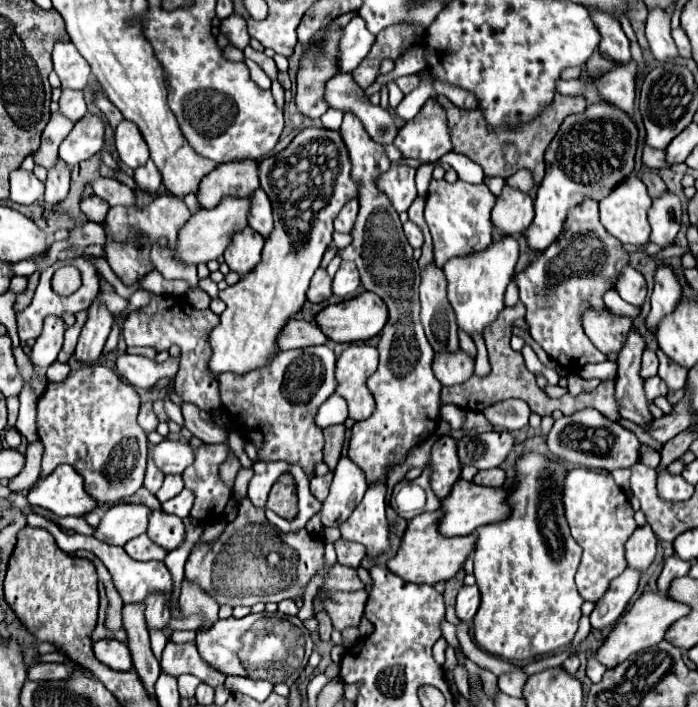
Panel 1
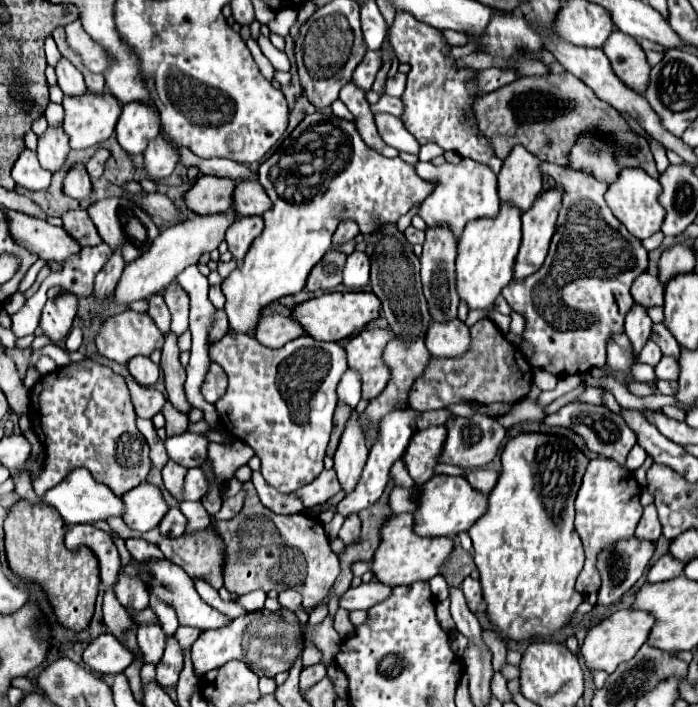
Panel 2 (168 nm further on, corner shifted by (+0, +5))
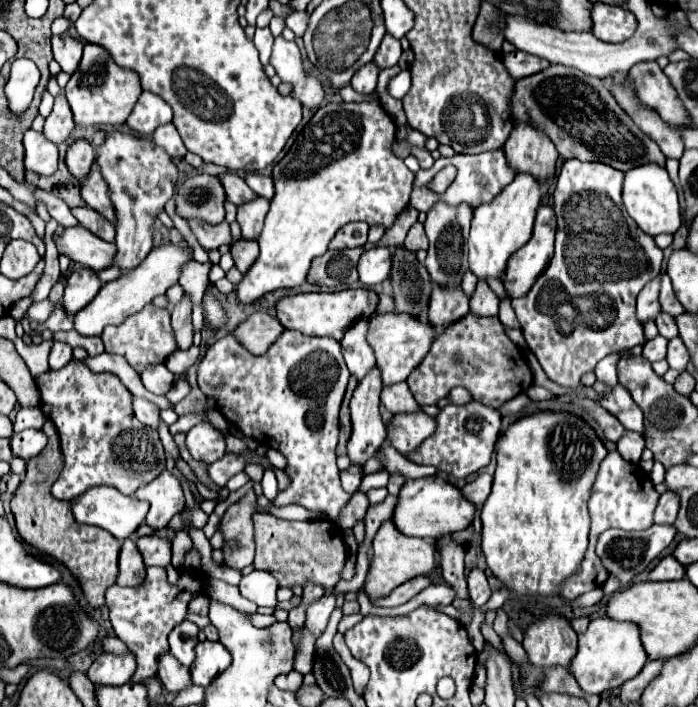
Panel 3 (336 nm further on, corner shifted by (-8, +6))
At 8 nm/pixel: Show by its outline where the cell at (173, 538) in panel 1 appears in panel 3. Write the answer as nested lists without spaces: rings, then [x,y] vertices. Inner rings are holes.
[[[196,507],[196,509],[192,509],[192,511],[186,515],[186,519],[188,519],[188,527],[198,527],[198,529],[202,529],[202,527],[206,525],[206,521],[208,521],[208,515],[206,515],[200,507]]]

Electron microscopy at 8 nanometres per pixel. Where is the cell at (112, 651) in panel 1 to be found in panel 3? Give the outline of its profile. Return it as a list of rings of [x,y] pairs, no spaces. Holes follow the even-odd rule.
[[[102,653],[88,669],[88,677],[94,685],[124,685],[136,671],[136,659],[132,653],[112,655]]]

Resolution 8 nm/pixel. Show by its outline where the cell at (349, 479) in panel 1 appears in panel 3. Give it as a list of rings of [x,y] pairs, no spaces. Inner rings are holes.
[[[374,365],[372,373],[368,373],[368,377],[358,383],[350,399],[352,437],[348,441],[348,457],[352,463],[364,465],[386,439],[384,423],[378,413],[382,387],[384,385],[380,383],[380,369],[376,369]]]

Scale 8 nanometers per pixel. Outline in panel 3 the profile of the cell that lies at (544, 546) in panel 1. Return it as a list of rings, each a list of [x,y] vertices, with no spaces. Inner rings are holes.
[[[540,411],[512,423],[496,441],[496,473],[492,493],[482,507],[482,551],[492,573],[518,595],[558,595],[560,583],[578,573],[588,547],[588,499],[606,447],[596,431],[578,415]]]

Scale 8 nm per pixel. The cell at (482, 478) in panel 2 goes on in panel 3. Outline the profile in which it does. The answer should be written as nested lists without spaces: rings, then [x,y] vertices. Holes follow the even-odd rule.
[[[480,473],[474,481],[470,481],[470,483],[462,489],[462,495],[464,495],[470,503],[482,507],[484,501],[488,499],[488,495],[490,495],[490,487],[492,487],[492,475]]]

